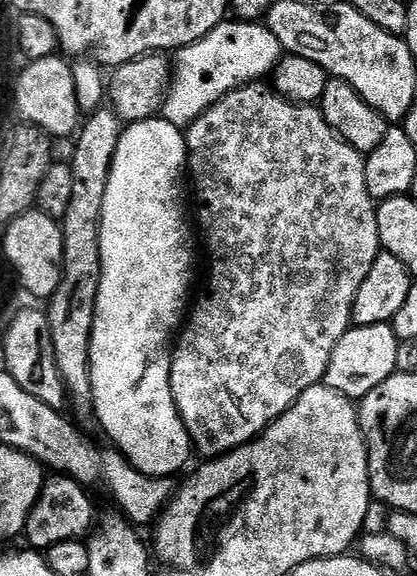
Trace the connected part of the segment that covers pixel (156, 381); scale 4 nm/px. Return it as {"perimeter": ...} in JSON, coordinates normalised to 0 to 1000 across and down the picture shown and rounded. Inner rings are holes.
{"perimeter":[[[369,205],[365,208],[345,208],[331,215],[312,215],[297,224],[285,240],[285,253],[276,260],[276,274],[266,281],[266,302],[257,316],[257,337],[247,344],[247,372],[242,373],[242,405],[237,406],[237,434],[242,436],[242,488],[237,490],[237,510],[233,512],[233,530],[228,531],[228,559],[223,561],[223,578],[218,580],[218,677],[223,679],[223,712],[228,717],[230,734],[242,734],[242,743],[264,757],[269,776],[283,785],[297,788],[312,802],[355,826],[393,826],[398,830],[422,828],[422,819],[441,809],[453,799],[453,785],[458,786],[458,766],[453,762],[453,748],[439,733],[439,726],[424,710],[424,700],[415,689],[415,672],[410,670],[410,635],[415,634],[415,606],[420,602],[420,585],[432,578],[439,564],[448,556],[448,536],[458,528],[458,514],[453,521],[453,505],[463,500],[463,424],[453,418],[453,389],[458,375],[444,370],[444,333],[448,340],[448,266],[444,260],[444,229],[420,220],[410,212],[400,212],[391,205]]]}

